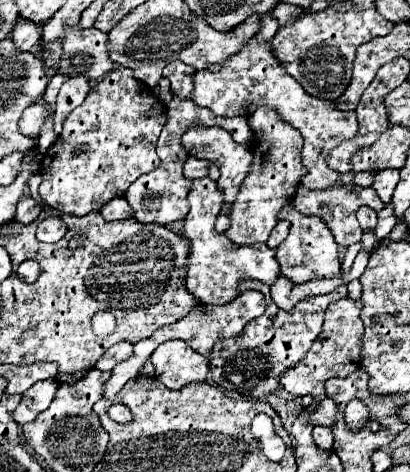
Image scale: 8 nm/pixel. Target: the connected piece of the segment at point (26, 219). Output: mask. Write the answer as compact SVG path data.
M24 196L20 202L18 202L18 212L16 212L16 220L20 220L22 224L30 224L38 218L42 210L42 204L38 200L34 200L32 196Z

